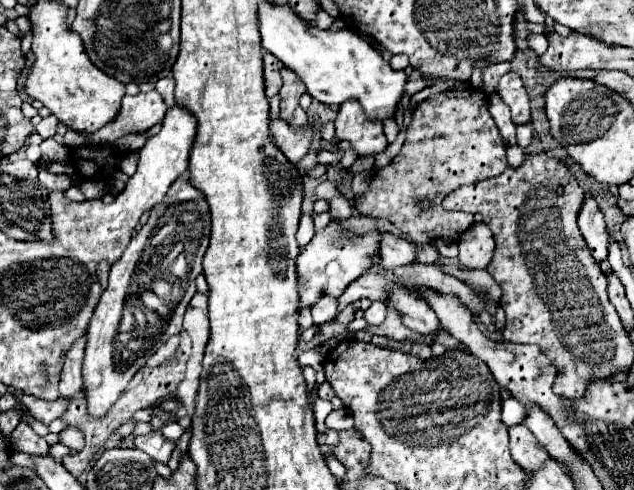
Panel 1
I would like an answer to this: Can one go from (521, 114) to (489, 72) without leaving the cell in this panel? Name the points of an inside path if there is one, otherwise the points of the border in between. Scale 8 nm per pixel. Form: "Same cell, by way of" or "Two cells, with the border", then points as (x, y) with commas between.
Two cells, with the border (495, 95), (495, 91), (498, 87), (500, 79), (506, 73), (509, 73), (511, 70), (513, 70)

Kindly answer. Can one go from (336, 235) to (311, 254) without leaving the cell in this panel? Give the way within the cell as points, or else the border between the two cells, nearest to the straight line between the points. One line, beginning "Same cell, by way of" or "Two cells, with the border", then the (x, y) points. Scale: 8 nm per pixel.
Same cell, by way of (323, 241)

